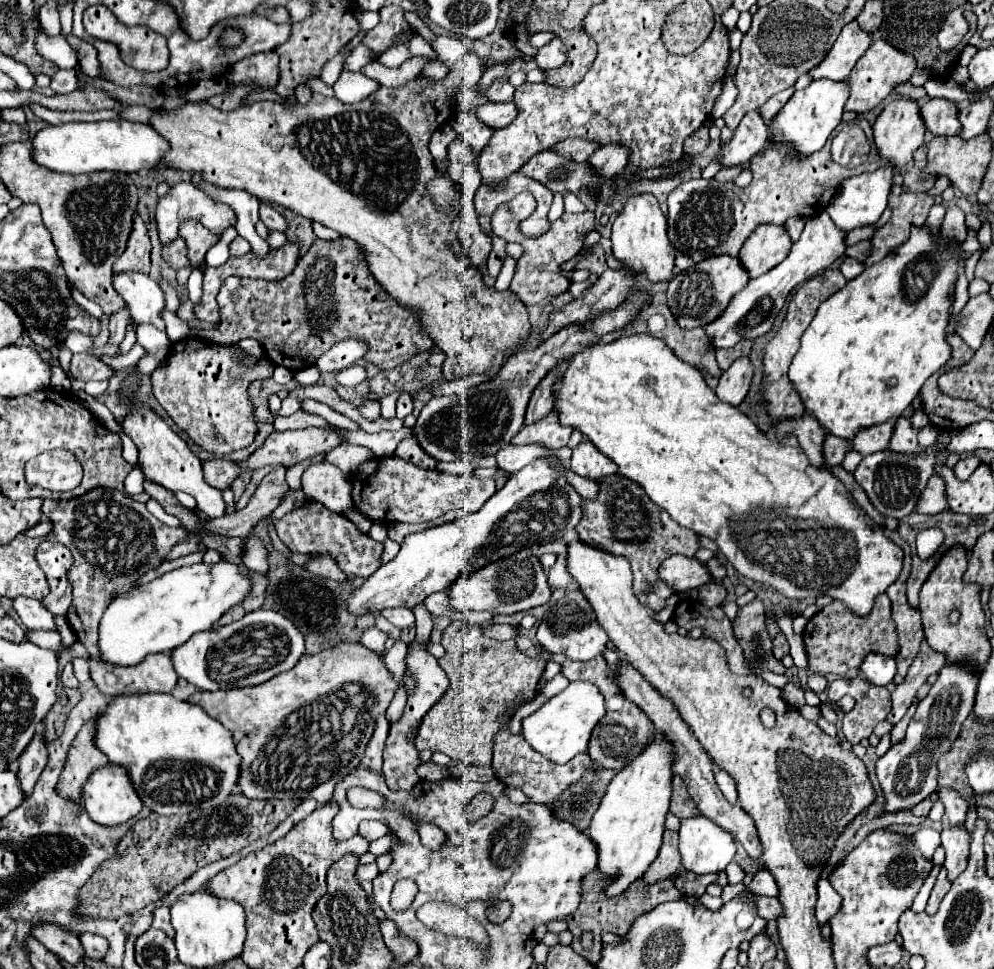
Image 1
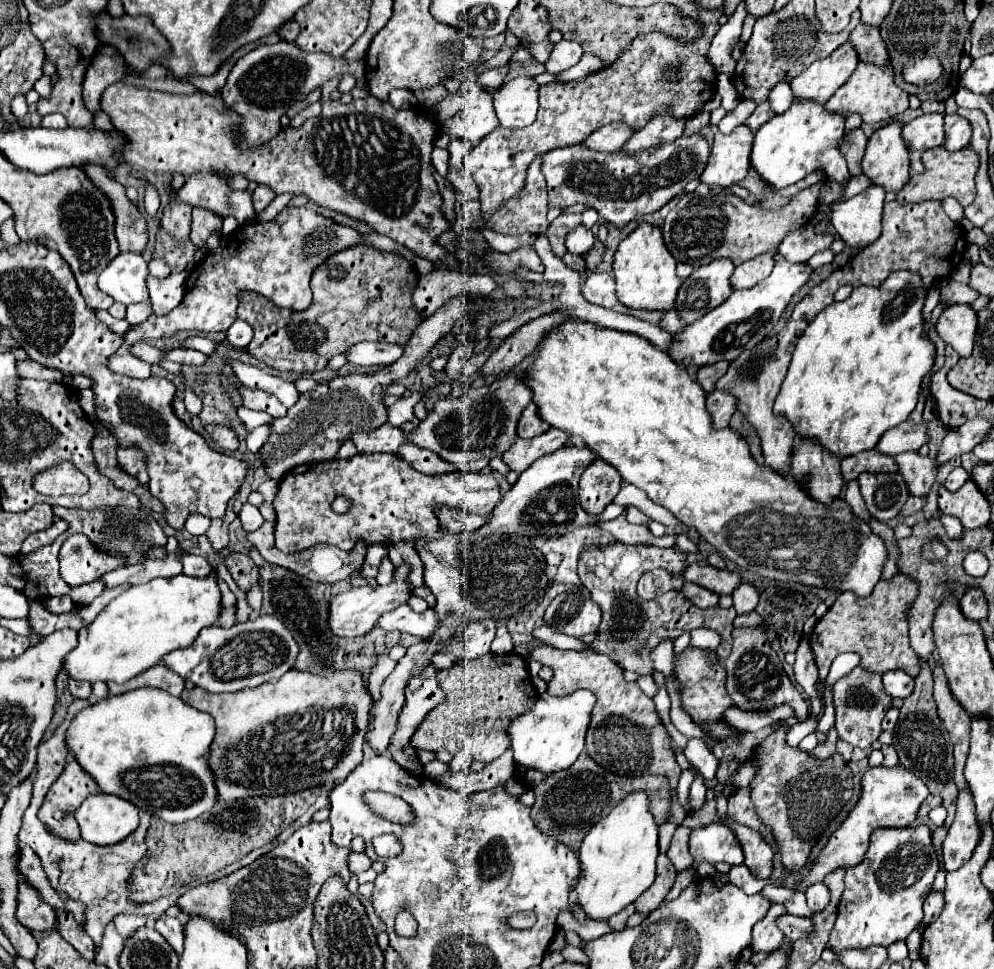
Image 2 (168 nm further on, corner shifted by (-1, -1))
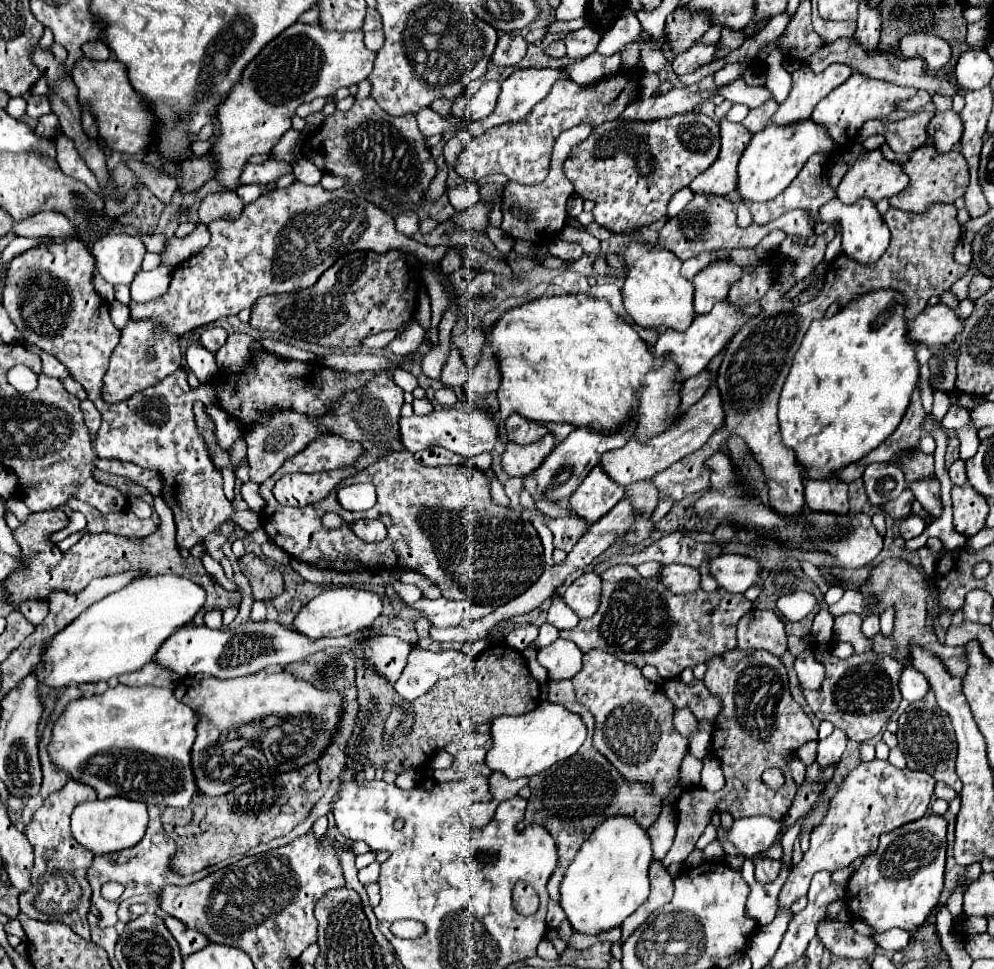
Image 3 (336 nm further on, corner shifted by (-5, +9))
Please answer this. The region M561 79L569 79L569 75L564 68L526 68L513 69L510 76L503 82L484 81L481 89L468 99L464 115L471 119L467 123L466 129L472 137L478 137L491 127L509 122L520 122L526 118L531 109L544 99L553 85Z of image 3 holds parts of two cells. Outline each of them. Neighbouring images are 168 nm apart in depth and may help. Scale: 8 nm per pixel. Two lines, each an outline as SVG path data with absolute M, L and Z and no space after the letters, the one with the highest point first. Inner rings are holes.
M526 68L513 69L510 76L503 82L500 82L501 91L499 92L498 101L495 110L489 117L480 121L470 121L467 123L466 129L472 137L478 137L489 130L491 127L509 122L520 122L526 118L531 109L544 99L553 85L561 79L569 79L569 75L564 68Z
M484 81L481 89L468 99L464 115L468 116L471 121L480 121L489 117L495 110L500 91L499 81Z

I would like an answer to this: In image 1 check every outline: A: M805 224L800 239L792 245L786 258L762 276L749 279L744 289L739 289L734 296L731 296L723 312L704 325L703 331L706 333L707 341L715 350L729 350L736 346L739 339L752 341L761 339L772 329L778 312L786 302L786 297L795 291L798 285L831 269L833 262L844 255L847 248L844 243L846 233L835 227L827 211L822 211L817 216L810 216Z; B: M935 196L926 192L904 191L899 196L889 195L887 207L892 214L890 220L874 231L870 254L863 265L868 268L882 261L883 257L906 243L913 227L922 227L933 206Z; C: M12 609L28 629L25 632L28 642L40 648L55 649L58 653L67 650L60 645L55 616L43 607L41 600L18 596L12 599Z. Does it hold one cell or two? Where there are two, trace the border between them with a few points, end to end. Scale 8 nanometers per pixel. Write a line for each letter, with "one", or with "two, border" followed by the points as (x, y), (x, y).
A: one
B: one
C: two, border (28, 630), (30, 628), (52, 628), (56, 630)

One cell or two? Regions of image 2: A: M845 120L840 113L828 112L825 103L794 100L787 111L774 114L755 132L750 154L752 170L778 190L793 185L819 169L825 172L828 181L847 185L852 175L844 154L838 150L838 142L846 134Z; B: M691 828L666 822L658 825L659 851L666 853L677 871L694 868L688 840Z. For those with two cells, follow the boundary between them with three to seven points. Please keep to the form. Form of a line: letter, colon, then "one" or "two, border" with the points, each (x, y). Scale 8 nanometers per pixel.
A: one
B: two, border (680, 825), (672, 834), (666, 852)

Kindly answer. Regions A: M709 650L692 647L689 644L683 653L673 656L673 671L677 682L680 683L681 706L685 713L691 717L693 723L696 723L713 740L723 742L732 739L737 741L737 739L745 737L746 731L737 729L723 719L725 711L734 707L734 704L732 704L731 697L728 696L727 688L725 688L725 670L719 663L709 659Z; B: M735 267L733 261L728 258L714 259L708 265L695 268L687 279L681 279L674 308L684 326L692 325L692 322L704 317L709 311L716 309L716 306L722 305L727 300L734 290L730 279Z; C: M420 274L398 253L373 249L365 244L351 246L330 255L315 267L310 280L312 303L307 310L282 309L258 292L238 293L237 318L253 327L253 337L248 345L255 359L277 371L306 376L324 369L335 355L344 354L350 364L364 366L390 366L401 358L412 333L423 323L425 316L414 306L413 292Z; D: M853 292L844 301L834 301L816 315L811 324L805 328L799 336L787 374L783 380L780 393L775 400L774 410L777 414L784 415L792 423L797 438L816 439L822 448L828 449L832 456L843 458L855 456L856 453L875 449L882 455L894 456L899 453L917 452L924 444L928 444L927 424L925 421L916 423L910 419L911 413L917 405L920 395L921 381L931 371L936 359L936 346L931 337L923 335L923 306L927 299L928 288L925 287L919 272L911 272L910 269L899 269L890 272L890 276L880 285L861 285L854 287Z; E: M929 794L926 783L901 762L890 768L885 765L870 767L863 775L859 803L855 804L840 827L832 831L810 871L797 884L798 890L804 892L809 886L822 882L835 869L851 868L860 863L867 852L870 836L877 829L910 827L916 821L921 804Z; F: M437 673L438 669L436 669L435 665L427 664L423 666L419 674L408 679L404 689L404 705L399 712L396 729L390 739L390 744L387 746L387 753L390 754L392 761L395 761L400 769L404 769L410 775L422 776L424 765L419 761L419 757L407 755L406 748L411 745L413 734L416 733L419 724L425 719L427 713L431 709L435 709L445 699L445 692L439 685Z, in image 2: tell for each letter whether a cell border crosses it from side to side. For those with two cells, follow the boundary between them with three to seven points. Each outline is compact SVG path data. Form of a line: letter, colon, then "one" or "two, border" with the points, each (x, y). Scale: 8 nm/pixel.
A: one
B: one
C: two, border (403, 348), (393, 343), (359, 340), (353, 343), (344, 353)
D: two, border (909, 419), (907, 418), (894, 427), (889, 428), (878, 439), (874, 448)
E: one
F: one

